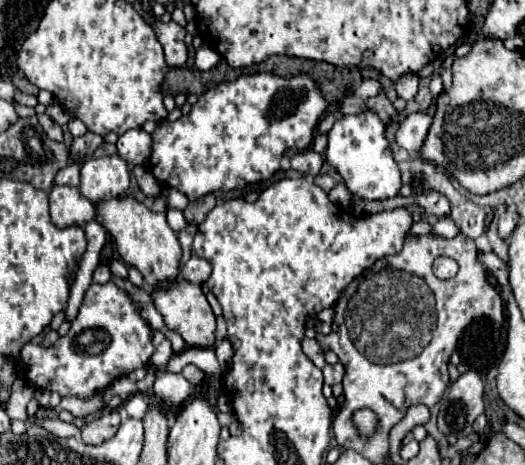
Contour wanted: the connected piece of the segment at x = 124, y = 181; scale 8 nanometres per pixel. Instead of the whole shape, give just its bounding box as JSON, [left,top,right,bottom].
[80,154,130,202]

